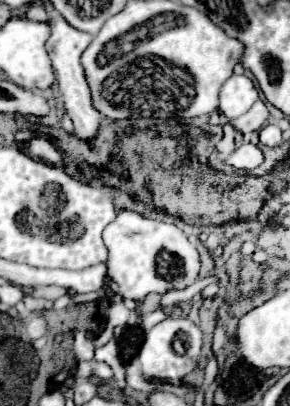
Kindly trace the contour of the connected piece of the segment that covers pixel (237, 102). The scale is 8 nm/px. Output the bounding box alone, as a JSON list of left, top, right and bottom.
[220,76,258,120]

